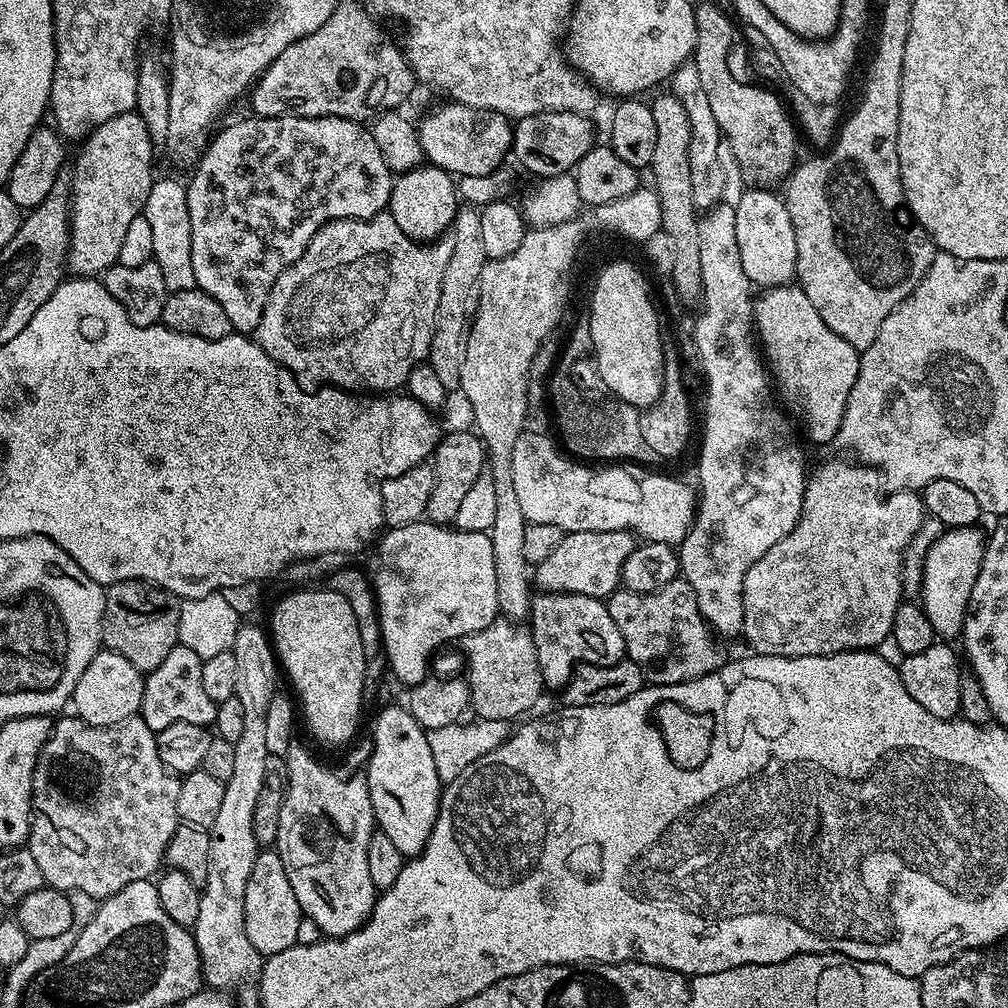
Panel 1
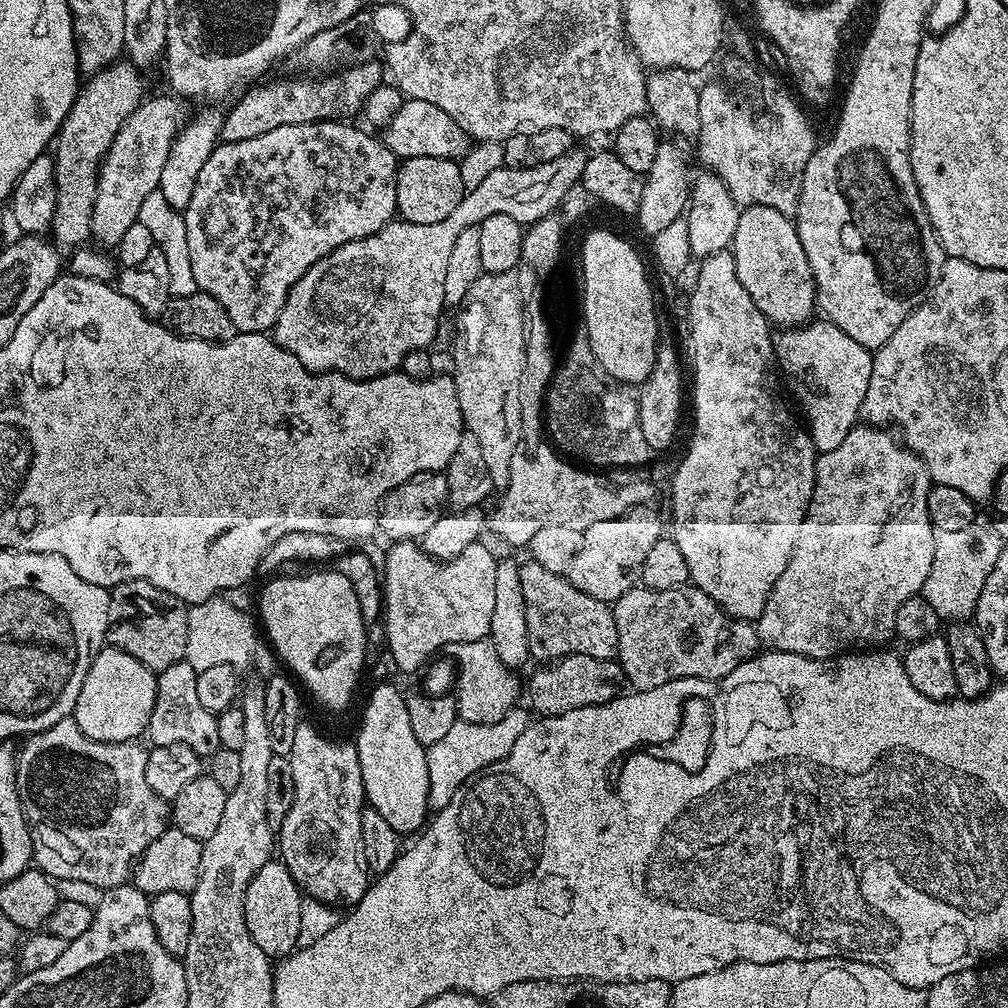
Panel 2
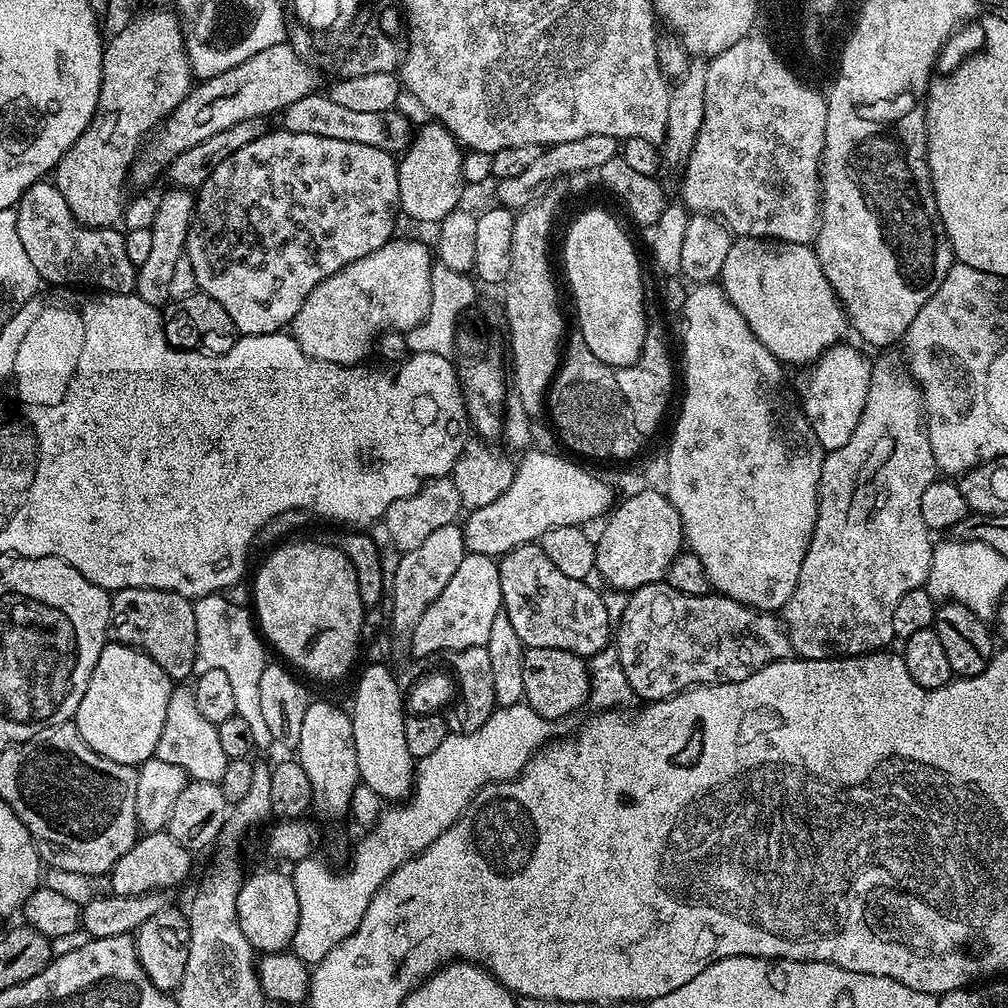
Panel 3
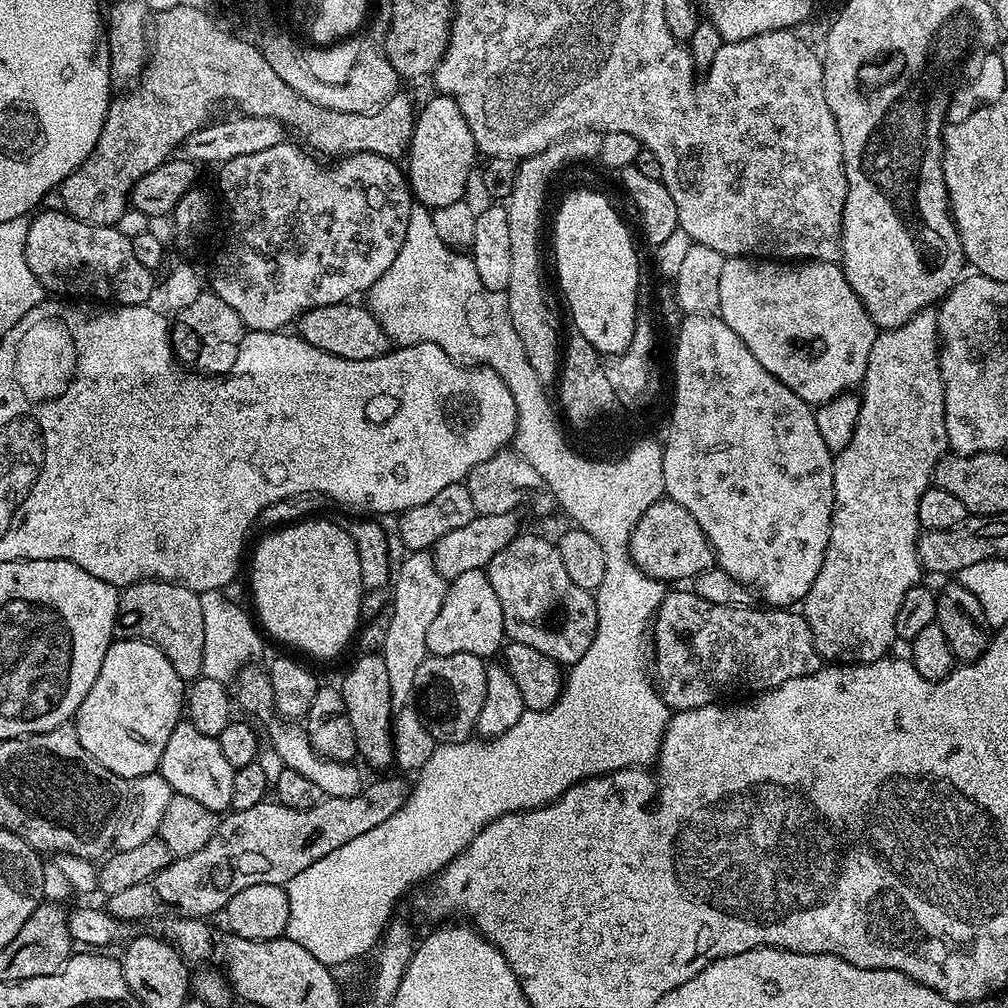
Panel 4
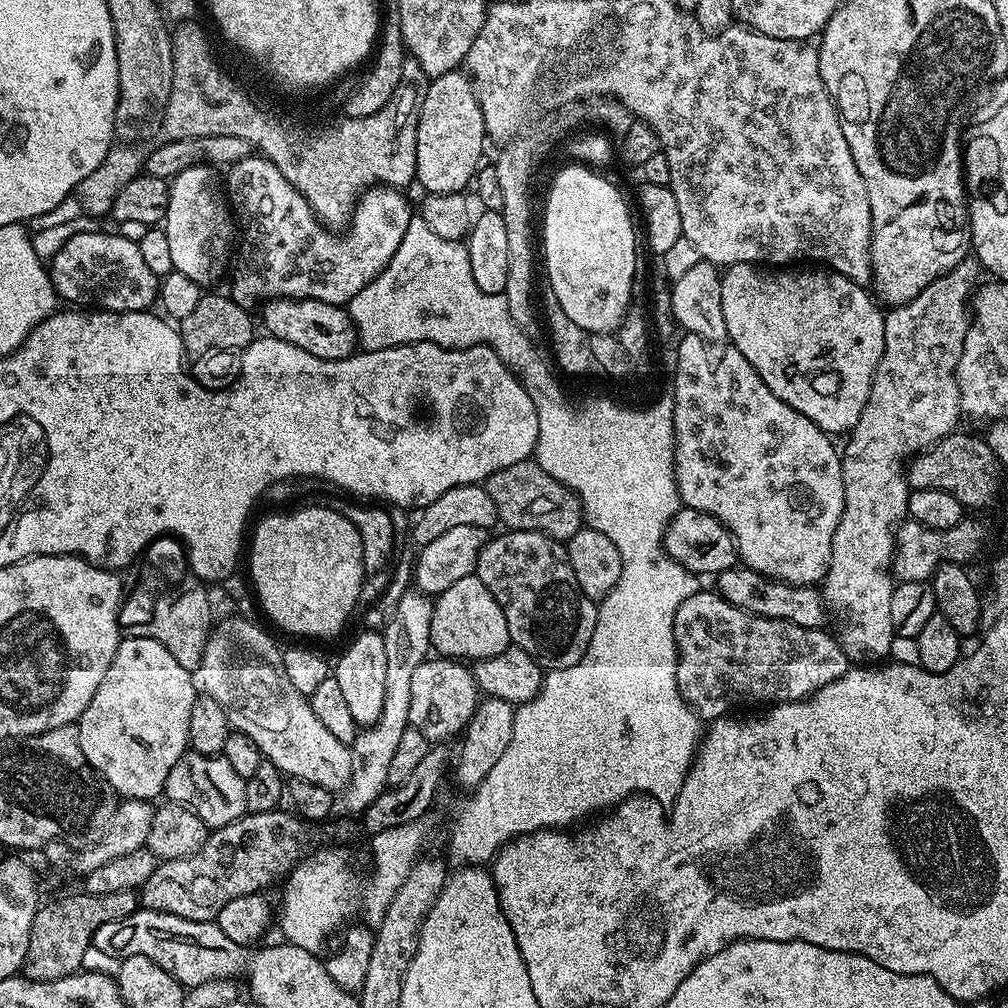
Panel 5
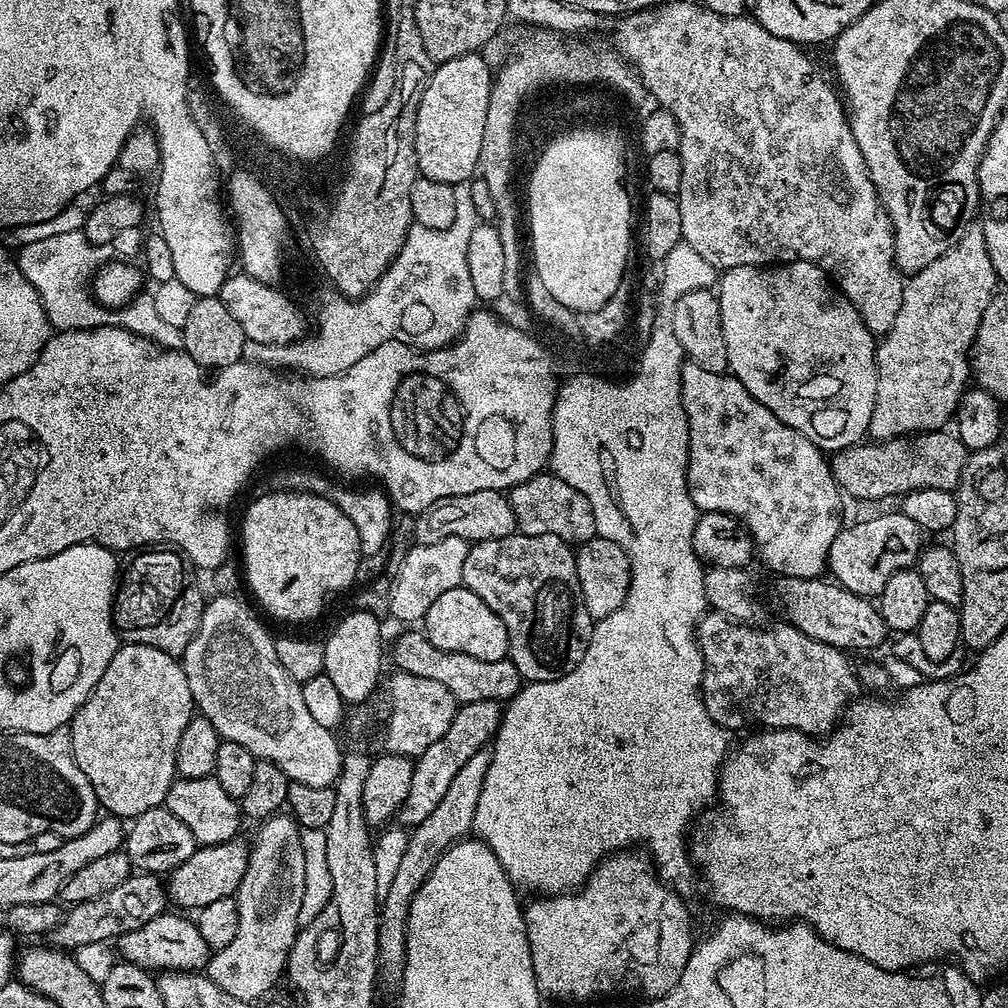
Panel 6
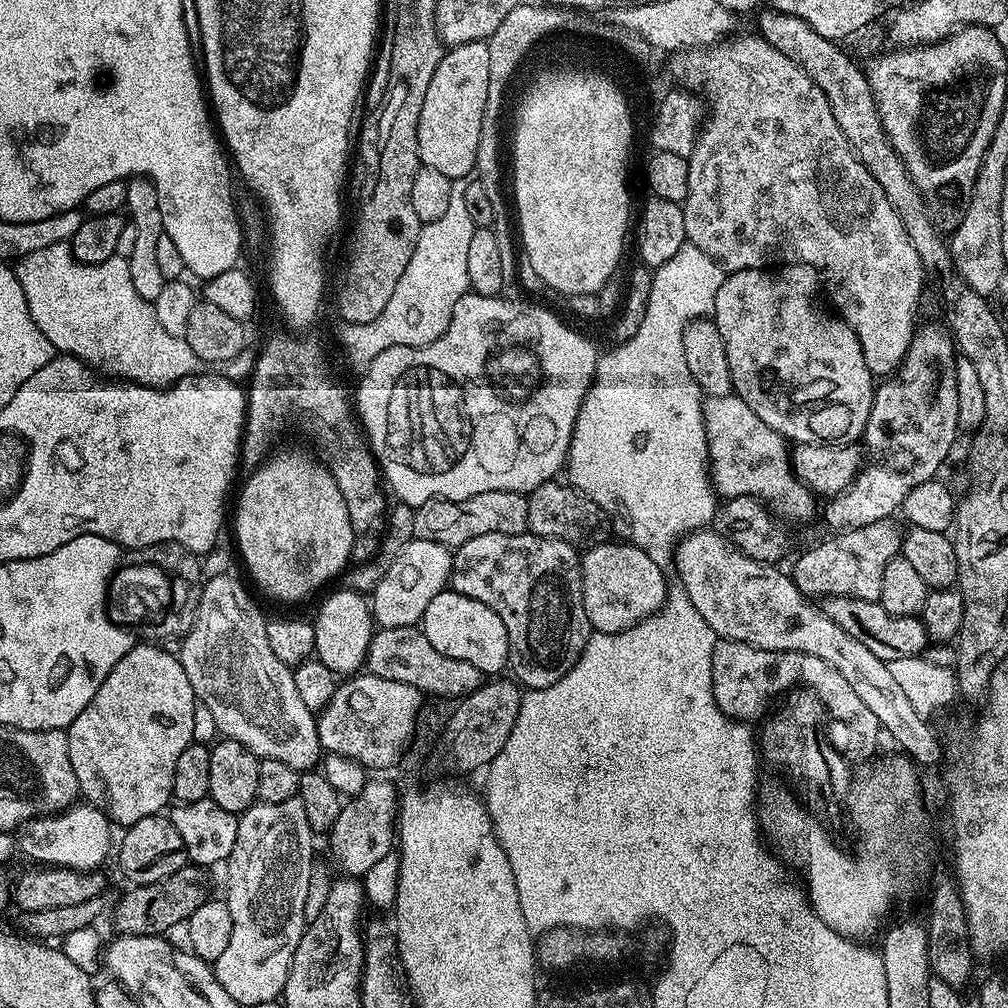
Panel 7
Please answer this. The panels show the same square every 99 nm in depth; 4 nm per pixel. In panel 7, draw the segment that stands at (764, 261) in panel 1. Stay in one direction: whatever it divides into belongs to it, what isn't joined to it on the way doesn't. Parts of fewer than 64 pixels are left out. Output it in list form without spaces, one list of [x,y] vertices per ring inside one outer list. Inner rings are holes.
[[[804,264],[780,266],[775,270],[751,268],[750,270],[729,272],[725,275],[722,286],[718,286],[714,323],[726,342],[726,358],[730,362],[730,374],[732,375],[735,395],[740,396],[742,402],[746,402],[746,406],[750,406],[750,410],[754,410],[754,414],[758,414],[758,418],[762,418],[762,422],[766,422],[766,426],[770,426],[770,430],[774,430],[793,445],[856,444],[863,437],[864,427],[870,418],[874,377],[871,370],[866,366],[862,346],[858,342],[852,327],[831,311],[828,311],[829,313],[823,312],[819,308],[819,296],[822,296],[822,281],[812,268],[806,267]]]

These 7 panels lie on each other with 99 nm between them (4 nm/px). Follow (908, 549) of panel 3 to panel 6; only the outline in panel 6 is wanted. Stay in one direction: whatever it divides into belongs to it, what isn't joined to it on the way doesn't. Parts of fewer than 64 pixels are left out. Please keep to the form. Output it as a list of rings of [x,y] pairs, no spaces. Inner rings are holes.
[[[980,222],[969,223],[963,234],[956,237],[952,247],[930,262],[930,266],[907,277],[898,318],[894,318],[894,326],[890,326],[876,349],[876,397],[868,427],[868,436],[873,441],[934,432],[943,429],[947,425],[944,423],[955,417],[960,398],[970,384],[970,353],[974,348],[976,331],[986,306],[997,291],[998,277],[994,262],[990,262],[990,250],[986,246],[983,223]]]

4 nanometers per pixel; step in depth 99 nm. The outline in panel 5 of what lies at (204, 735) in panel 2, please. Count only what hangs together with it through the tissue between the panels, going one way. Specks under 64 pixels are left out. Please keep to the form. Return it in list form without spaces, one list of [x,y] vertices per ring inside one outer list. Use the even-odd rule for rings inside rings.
[[[189,750],[184,753],[182,758],[178,758],[178,762],[174,762],[174,766],[170,766],[170,774],[166,774],[163,795],[173,804],[181,804],[190,810],[194,810],[194,814],[198,814],[198,818],[202,818],[202,822],[209,830],[215,830],[234,822],[248,812],[244,782],[241,776],[234,774],[234,770],[230,767],[230,762],[226,762],[226,758],[222,754],[218,756],[203,756]]]

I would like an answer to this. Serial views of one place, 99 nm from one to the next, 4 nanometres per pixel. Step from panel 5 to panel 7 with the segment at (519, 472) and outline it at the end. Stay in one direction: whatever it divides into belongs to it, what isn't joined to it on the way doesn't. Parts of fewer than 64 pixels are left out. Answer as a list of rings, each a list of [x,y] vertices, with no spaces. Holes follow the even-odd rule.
[[[547,480],[542,486],[538,486],[534,491],[527,493],[528,498],[528,527],[533,536],[549,536],[555,540],[561,540],[571,544],[577,550],[587,550],[595,544],[607,544],[610,540],[610,521],[608,515],[601,510],[592,500],[587,500],[580,495],[575,488],[565,486],[556,480]]]

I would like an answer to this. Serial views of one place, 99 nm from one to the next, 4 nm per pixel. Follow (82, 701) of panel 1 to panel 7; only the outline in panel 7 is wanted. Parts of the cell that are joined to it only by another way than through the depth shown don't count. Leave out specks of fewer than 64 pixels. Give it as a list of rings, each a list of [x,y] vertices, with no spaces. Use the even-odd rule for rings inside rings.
[[[152,642],[140,643],[137,643],[125,654],[122,662],[118,662],[118,666],[114,666],[114,670],[110,670],[110,674],[104,679],[102,686],[98,686],[94,698],[90,698],[86,710],[82,710],[82,714],[78,714],[78,718],[74,718],[74,722],[66,729],[68,745],[70,746],[70,766],[74,766],[74,774],[78,778],[78,786],[80,787],[80,796],[87,803],[91,804],[93,808],[103,812],[113,825],[120,824],[119,826],[142,822],[142,818],[150,818],[151,816],[163,813],[169,807],[168,800],[171,801],[173,799],[174,765],[177,764],[182,750],[186,750],[186,746],[193,743],[195,736],[192,735],[196,732],[196,708],[198,712],[198,701],[194,690],[190,686],[190,678],[186,678],[186,670],[182,670],[179,659],[173,653],[171,656],[170,653],[163,652],[160,649],[163,647],[157,646]]]

